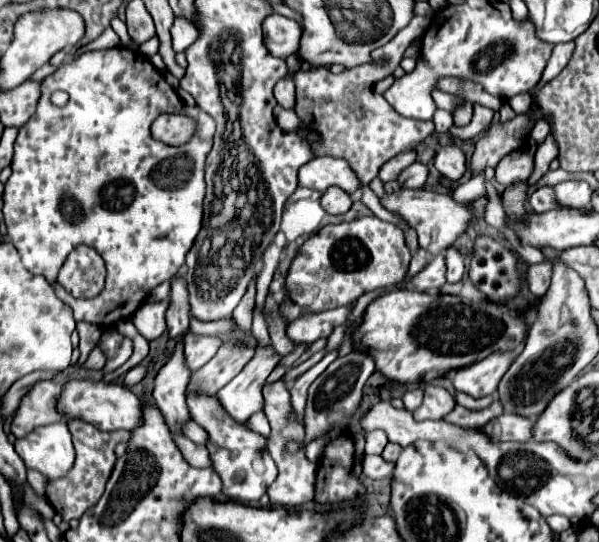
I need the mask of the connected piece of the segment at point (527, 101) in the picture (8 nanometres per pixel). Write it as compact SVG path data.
M529 93L515 95L513 99L509 99L509 105L513 107L515 113L527 113L527 109L531 107L531 95Z

